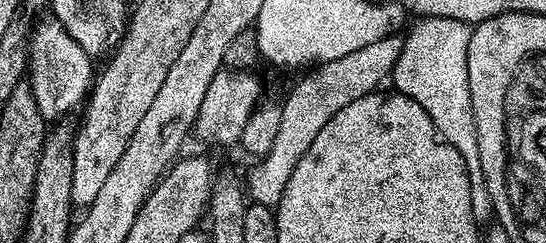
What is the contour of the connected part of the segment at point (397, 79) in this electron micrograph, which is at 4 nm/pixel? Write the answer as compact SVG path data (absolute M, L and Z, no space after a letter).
M429 16L419 19L409 34L405 35L400 56L392 69L390 80L402 95L412 98L432 118L436 130L464 158L468 186L472 194L472 214L480 226L491 223L494 204L488 194L484 166L480 166L480 146L476 134L476 118L472 114L471 91L468 90L468 42L471 27L458 19Z

